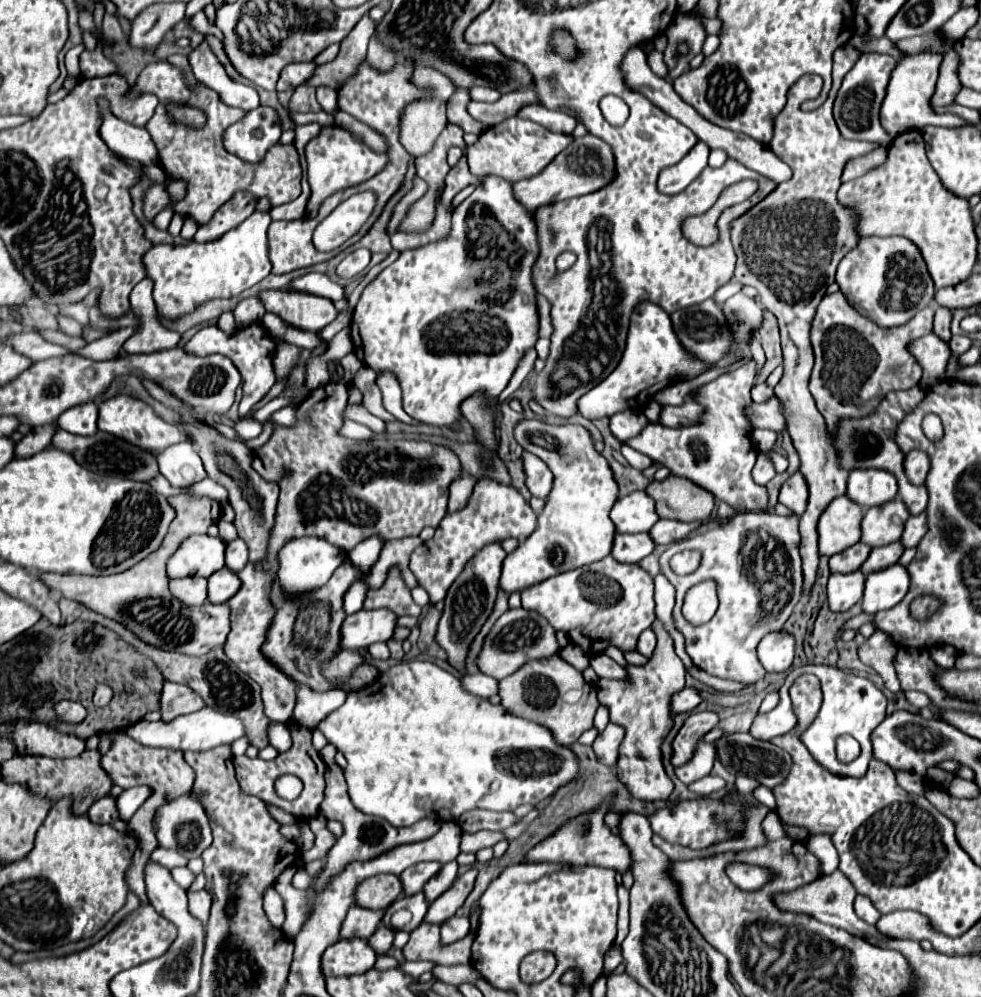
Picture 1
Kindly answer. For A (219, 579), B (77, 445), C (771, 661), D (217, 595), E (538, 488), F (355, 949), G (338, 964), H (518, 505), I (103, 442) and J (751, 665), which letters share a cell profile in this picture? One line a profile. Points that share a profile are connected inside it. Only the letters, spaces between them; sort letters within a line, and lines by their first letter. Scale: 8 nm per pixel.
A D
B I
C
E
F G
H
J

